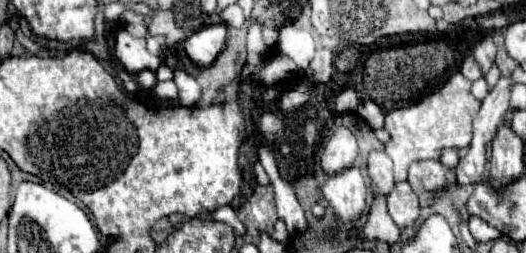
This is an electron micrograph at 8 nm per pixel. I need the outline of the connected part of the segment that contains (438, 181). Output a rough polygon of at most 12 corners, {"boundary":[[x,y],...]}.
{"boundary":[[416,161],[408,169],[412,191],[446,185],[440,161]]}

